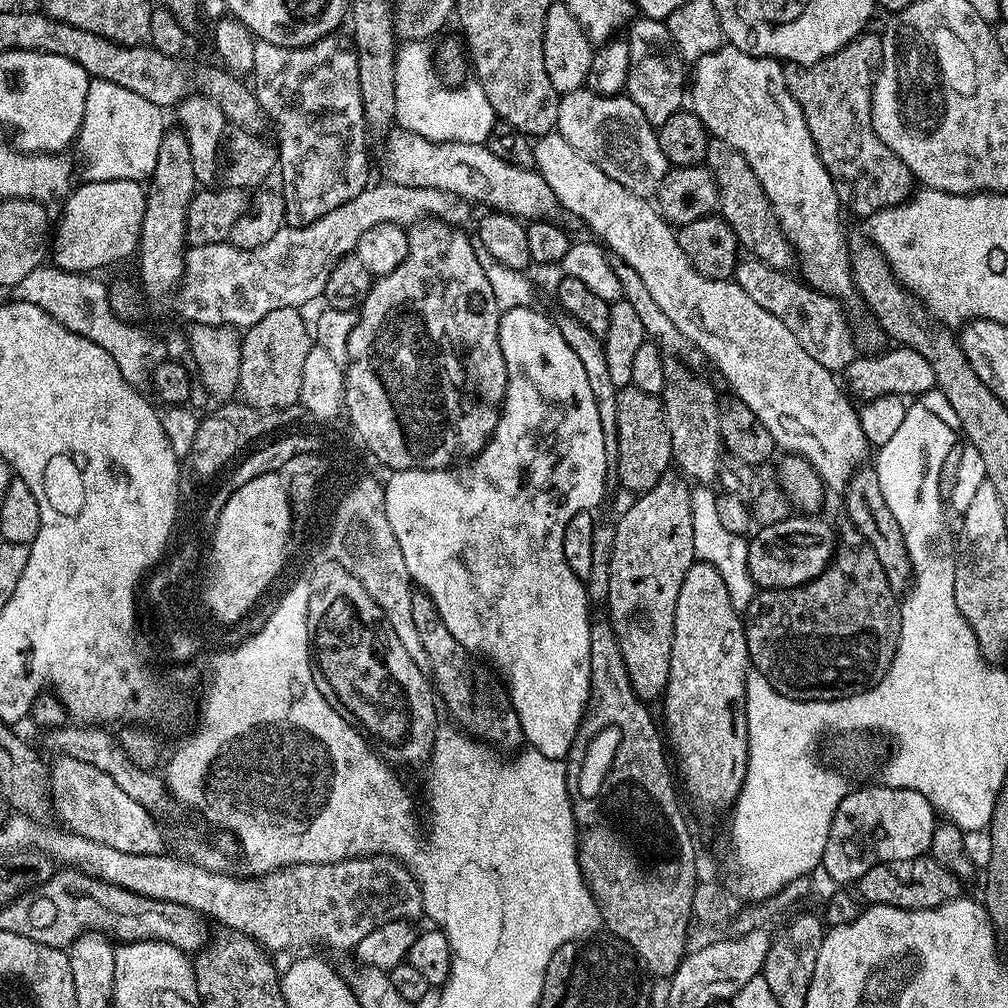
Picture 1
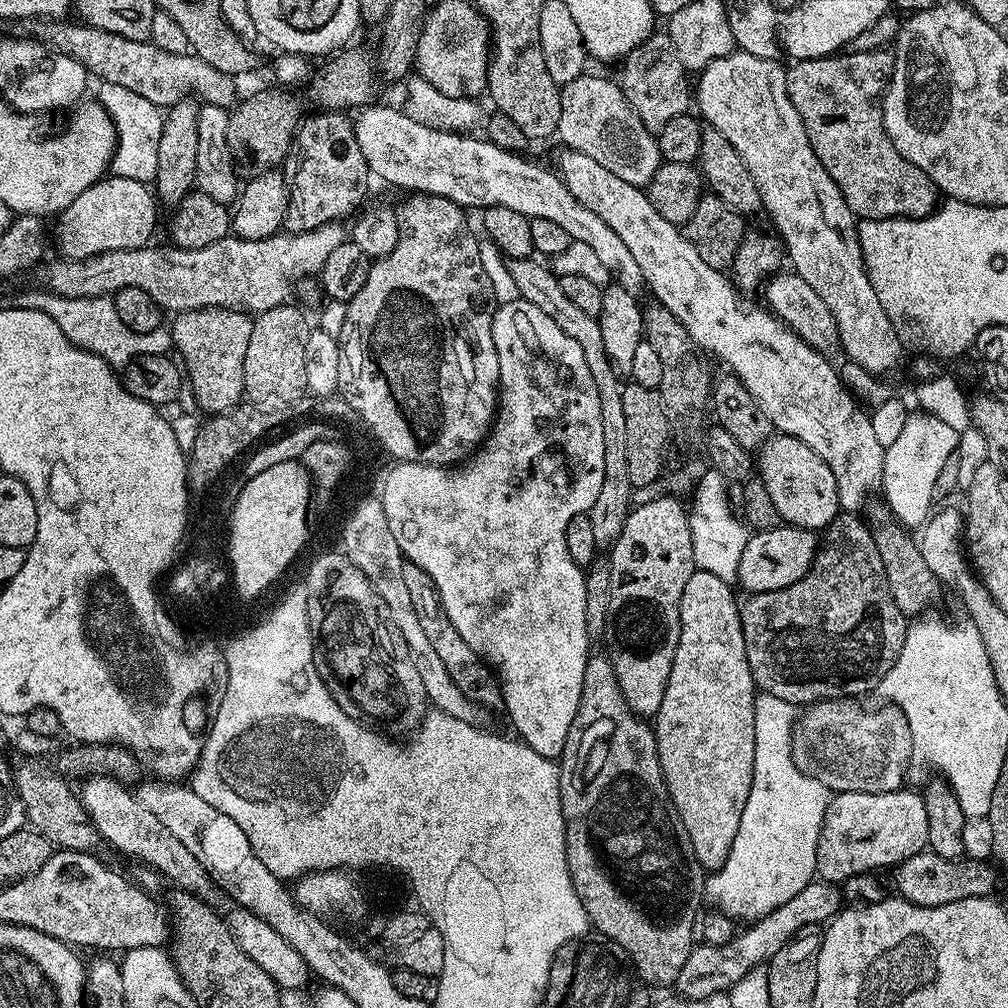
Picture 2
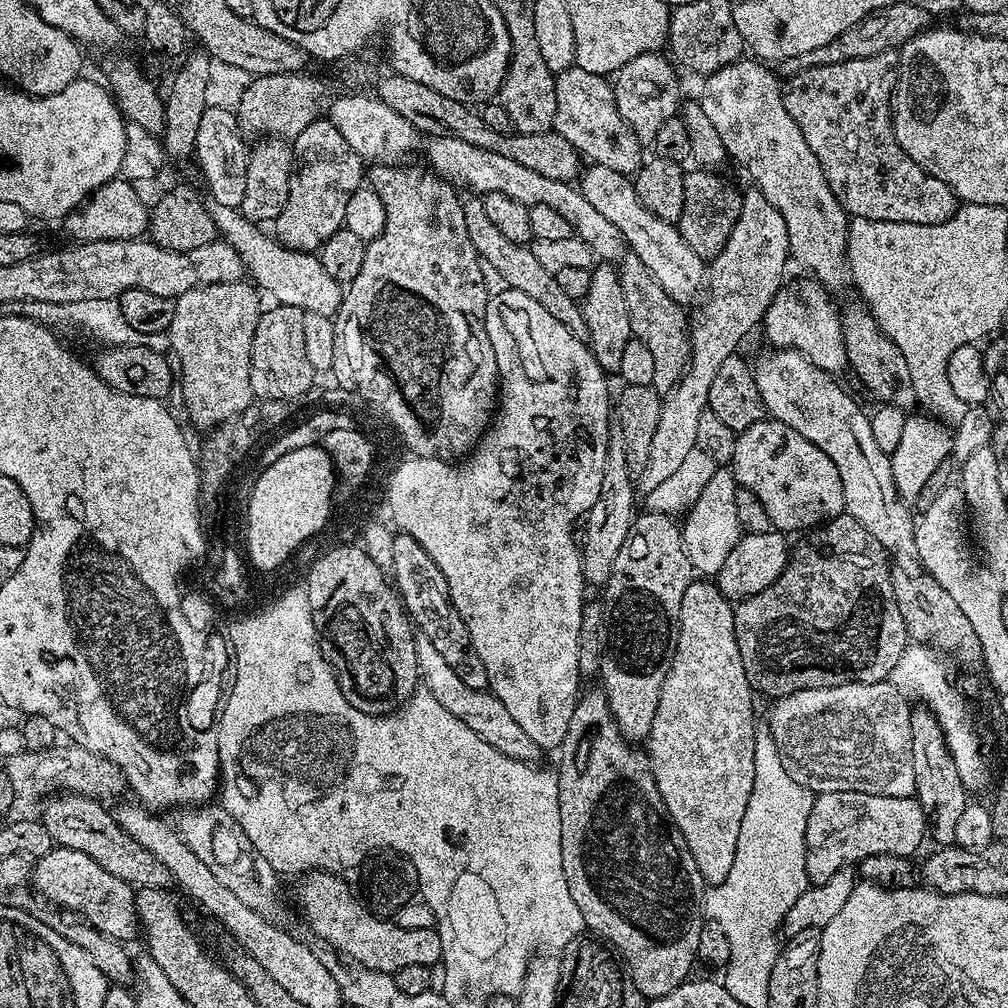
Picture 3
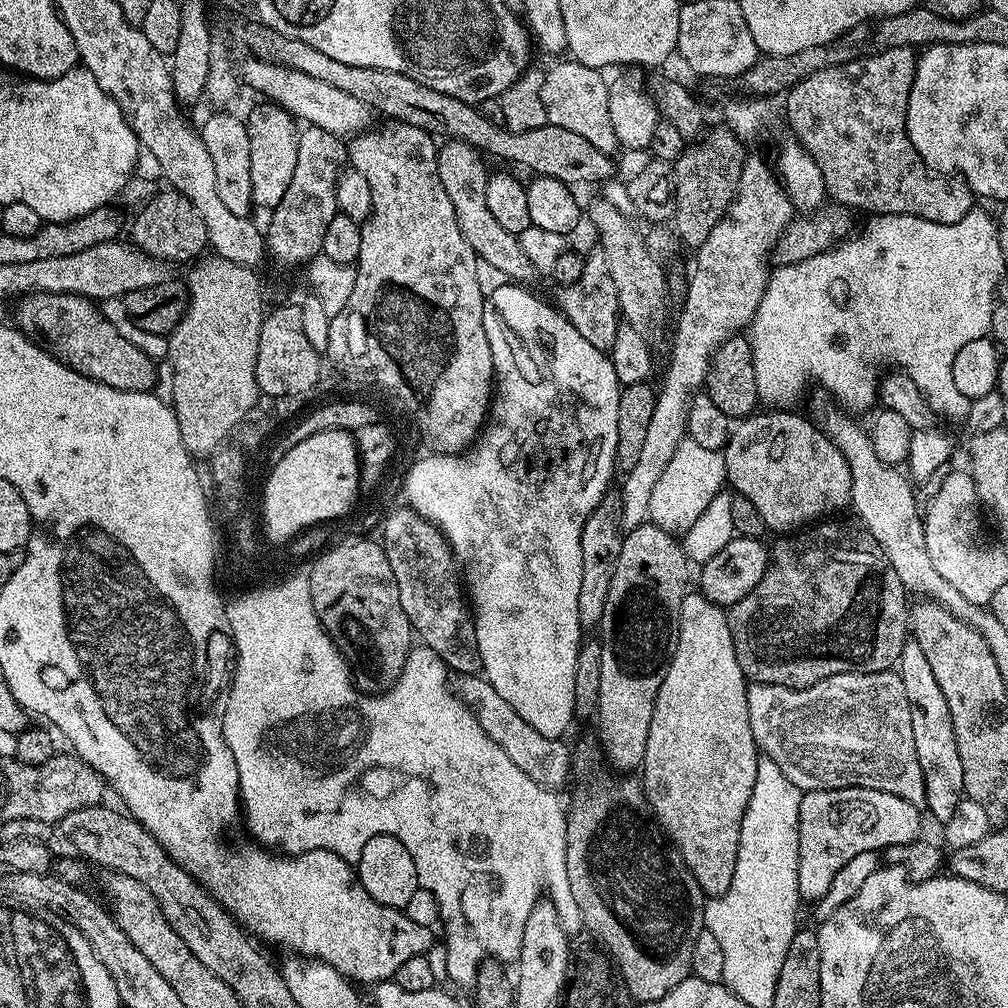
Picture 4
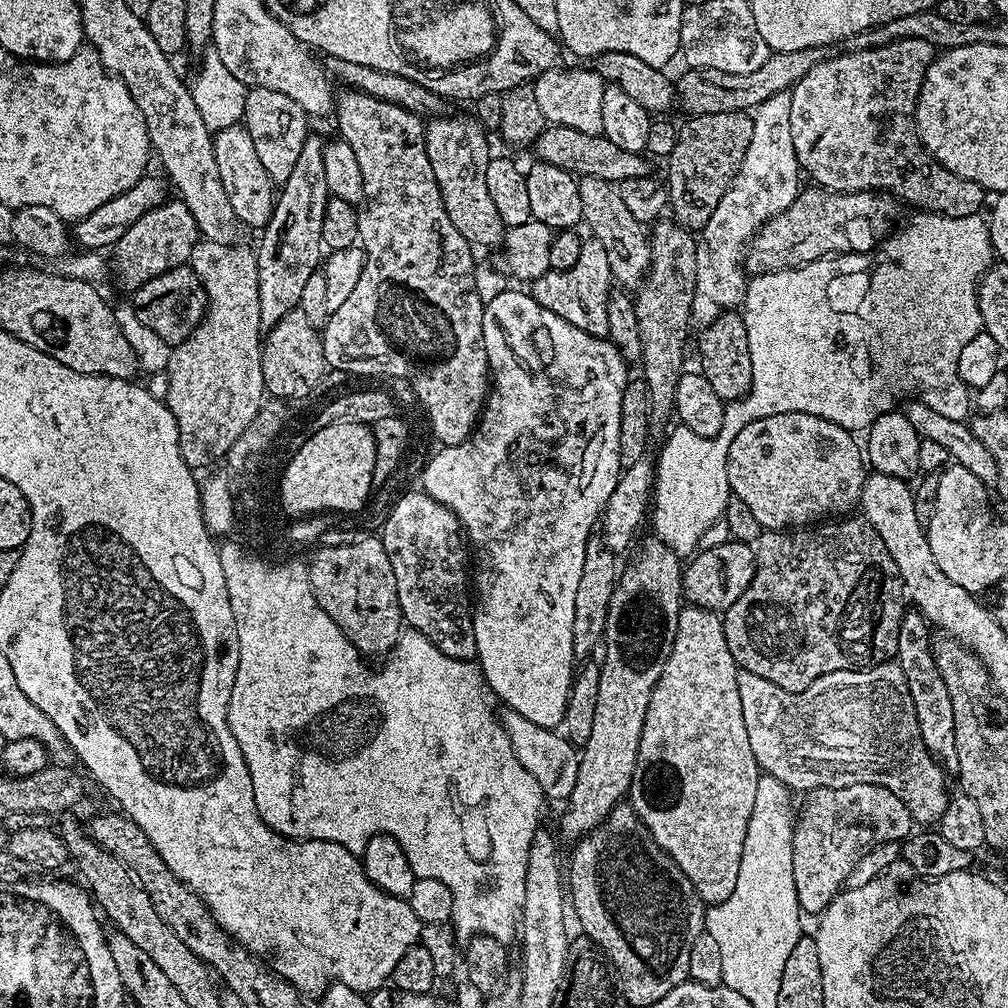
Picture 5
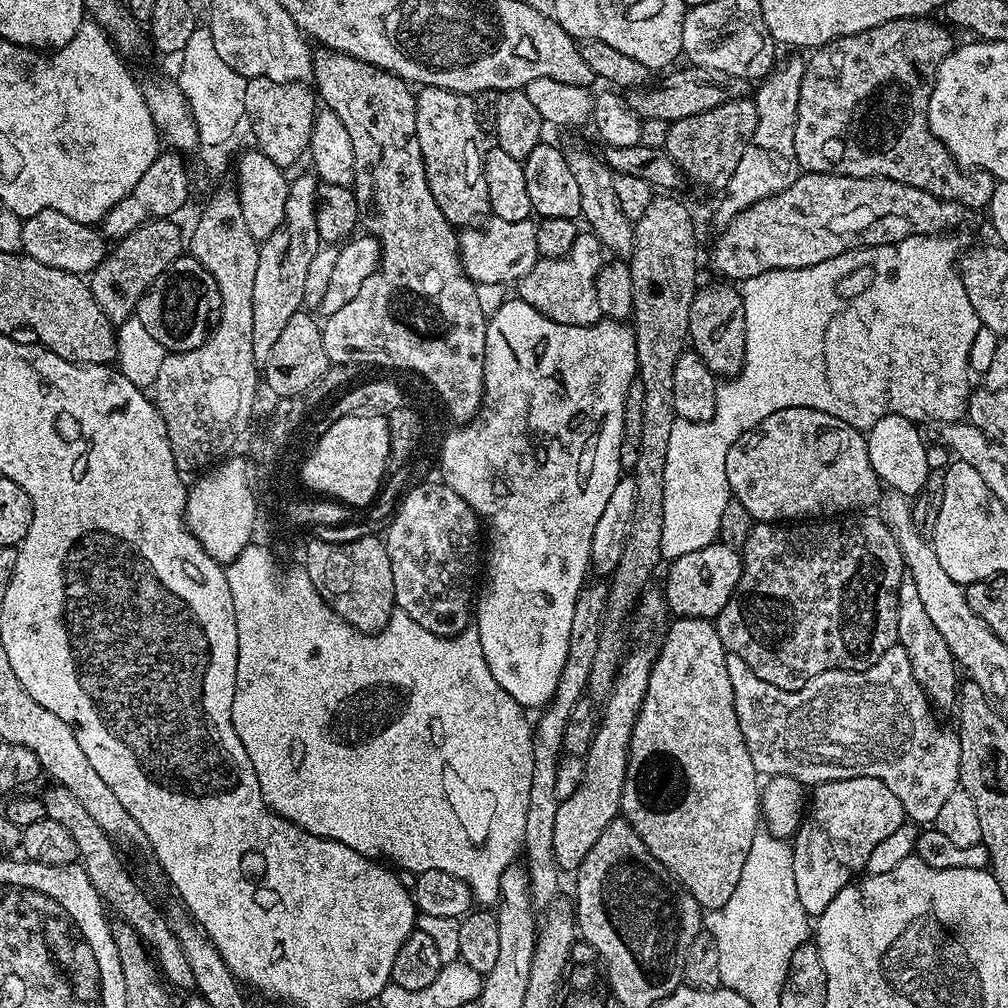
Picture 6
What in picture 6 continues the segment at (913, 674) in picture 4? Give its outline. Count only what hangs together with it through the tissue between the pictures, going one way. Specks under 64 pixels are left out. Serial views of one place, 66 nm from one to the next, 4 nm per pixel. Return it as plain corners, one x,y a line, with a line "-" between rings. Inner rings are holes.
907,578
900,581
896,638
899,647
906,650
906,658
910,658
910,670
914,670
914,678
918,678
922,690
928,695
928,703
936,710
948,707
951,709
958,700
958,665
950,654
950,646
946,646
942,634
938,634
934,622
930,622
926,615
922,598
918,598
918,586
914,586
914,582

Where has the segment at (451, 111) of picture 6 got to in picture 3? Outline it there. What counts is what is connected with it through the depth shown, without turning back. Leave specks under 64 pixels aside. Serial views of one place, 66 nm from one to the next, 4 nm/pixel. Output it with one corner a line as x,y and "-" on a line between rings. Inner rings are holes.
465,195
461,199
460,205
464,211
470,240
474,242
474,250
480,255
481,261
489,269
492,267
505,280
503,283
507,287
518,290
529,298
534,298
534,302
538,302
538,306
550,310
550,314
554,314
554,318
558,318
558,322
562,322
575,336
583,337
587,333
588,327
584,321
581,305
574,298
570,298
570,294
566,294
566,290
562,290
562,286
558,286
555,272
546,270
546,266
542,266
542,262
538,262
531,247
518,242
510,242
510,238
506,238
506,234
502,234
502,230
498,230
498,226
494,226
494,222
490,222
490,218
486,218
484,202
479,195

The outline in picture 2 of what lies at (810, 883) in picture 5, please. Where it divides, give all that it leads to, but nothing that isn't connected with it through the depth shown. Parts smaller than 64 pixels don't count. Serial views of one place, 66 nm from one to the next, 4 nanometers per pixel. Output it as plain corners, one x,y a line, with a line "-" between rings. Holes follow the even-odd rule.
919,791
883,792
837,792
829,799
828,808
824,811
824,825
818,838
816,851
816,871
821,881
833,886
849,880
852,875
863,872
871,873
878,868
891,869
899,866
903,860
928,848
928,831
926,830
926,806
924,797

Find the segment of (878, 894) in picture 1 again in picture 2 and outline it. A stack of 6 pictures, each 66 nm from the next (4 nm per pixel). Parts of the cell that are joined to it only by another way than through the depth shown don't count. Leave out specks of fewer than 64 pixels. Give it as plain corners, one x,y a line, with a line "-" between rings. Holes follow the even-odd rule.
925,850
906,858
895,869
896,888
899,899
908,900
918,906
946,906
962,898
991,897
996,888
996,872
988,860
970,860
961,858
951,860
931,850

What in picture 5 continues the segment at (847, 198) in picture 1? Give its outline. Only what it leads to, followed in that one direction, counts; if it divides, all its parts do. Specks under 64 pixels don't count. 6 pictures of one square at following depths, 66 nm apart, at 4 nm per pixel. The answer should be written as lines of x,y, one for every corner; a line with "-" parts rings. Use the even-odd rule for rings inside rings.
902,38
891,40
887,44
879,44
876,47
858,48
847,50
841,54
834,54
829,60
818,62
795,86
791,88
790,98
790,134
794,137
794,154
798,158
801,169
813,176
815,183
821,188
829,188
832,192
886,192
889,196
896,197
897,201
905,205
913,204
916,210
923,210
928,214
941,216
974,216
981,211
984,204
986,190
978,182
970,182
950,170
946,170
924,149
924,143
920,141
920,135
916,129
916,103
920,97
920,87
924,81
926,70
934,59
934,49
930,42
922,38

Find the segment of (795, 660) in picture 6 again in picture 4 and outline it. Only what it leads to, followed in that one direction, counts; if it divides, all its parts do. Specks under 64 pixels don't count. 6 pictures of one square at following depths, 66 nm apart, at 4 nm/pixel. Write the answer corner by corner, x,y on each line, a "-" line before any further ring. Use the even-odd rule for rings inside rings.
820,522
807,530
797,531
795,534
784,534
779,537
776,545
771,545
770,559
766,574
762,576
762,582
746,594
737,604
727,609
730,634
734,638
734,650
738,662
744,671
745,680
753,684
773,684
774,686
786,686
787,688
809,688
811,684
822,682
834,674
846,674
847,672
886,672
897,667
900,655
904,649
904,641
909,639
910,625
908,614
909,601
904,601
906,589
898,574
894,574
894,566
890,566
890,558
882,550
882,546
869,534
863,526
852,524
828,524

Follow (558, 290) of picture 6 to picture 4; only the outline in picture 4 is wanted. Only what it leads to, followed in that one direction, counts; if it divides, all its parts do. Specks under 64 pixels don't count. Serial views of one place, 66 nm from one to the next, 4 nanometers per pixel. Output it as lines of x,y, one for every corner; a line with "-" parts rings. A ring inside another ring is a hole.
599,246
593,247
593,252
584,256
582,278
578,278
573,284
563,285
559,291
555,303
574,326
574,330
578,330
578,334
582,334
582,338
590,342
590,346
598,346
598,350
611,353
614,338
618,338
618,326
622,317
618,290
614,290
610,266
606,266
606,254

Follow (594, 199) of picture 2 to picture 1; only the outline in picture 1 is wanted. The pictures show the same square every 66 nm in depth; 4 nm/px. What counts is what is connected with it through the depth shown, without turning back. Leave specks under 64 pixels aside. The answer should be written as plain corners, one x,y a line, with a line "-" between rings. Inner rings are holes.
547,132
535,141
534,158
534,167
542,178
546,178
546,186
554,190
557,205
577,216
605,249
614,256
616,254
619,261
630,266
634,274
642,278
646,290
650,290
650,298
658,302
658,310
662,310
662,314
666,314
666,318
682,330
697,353
702,352
724,375
725,382
736,391
735,399
754,410
758,422
770,430
777,449
785,448
785,453
808,460
831,491
833,488
837,494
843,493
853,472
867,461
864,459
868,456
870,445
862,432
857,405
851,404
853,401
849,393
839,379
835,380
834,372
810,357
786,326
774,314
755,303
738,283
731,279
711,280
694,270
690,258
686,258
682,246
678,246
673,225
660,215
655,203
626,190
622,182
614,182
614,178
598,170
590,158
578,154
578,150
574,150
574,146
570,146
570,142
566,142
559,132

